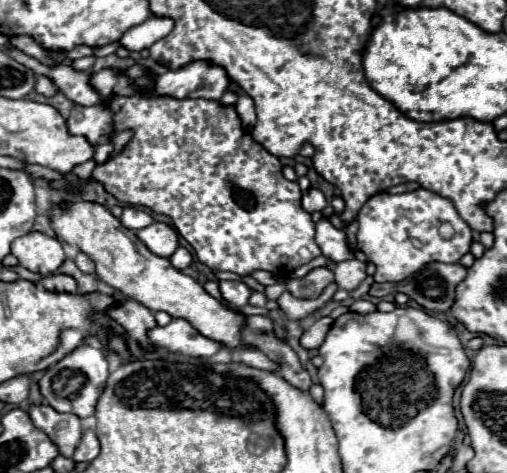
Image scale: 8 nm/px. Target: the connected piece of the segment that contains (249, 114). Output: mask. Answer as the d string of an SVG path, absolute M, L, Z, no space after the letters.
M241 95L235 107L237 107L237 113L239 113L243 125L247 129L251 129L253 123L255 123L255 105L253 105L253 99L249 95Z

